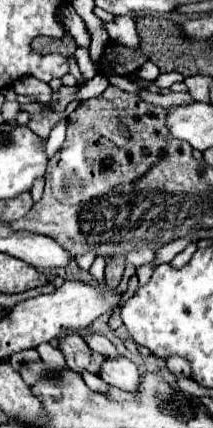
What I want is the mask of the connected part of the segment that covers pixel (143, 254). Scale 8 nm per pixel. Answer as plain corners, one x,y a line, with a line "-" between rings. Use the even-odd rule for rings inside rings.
144,248
144,250
130,250
130,252
126,254
126,258
128,258
128,264
132,264
134,268
138,268
138,266
142,266
142,264
154,260
154,250
150,250
150,248

